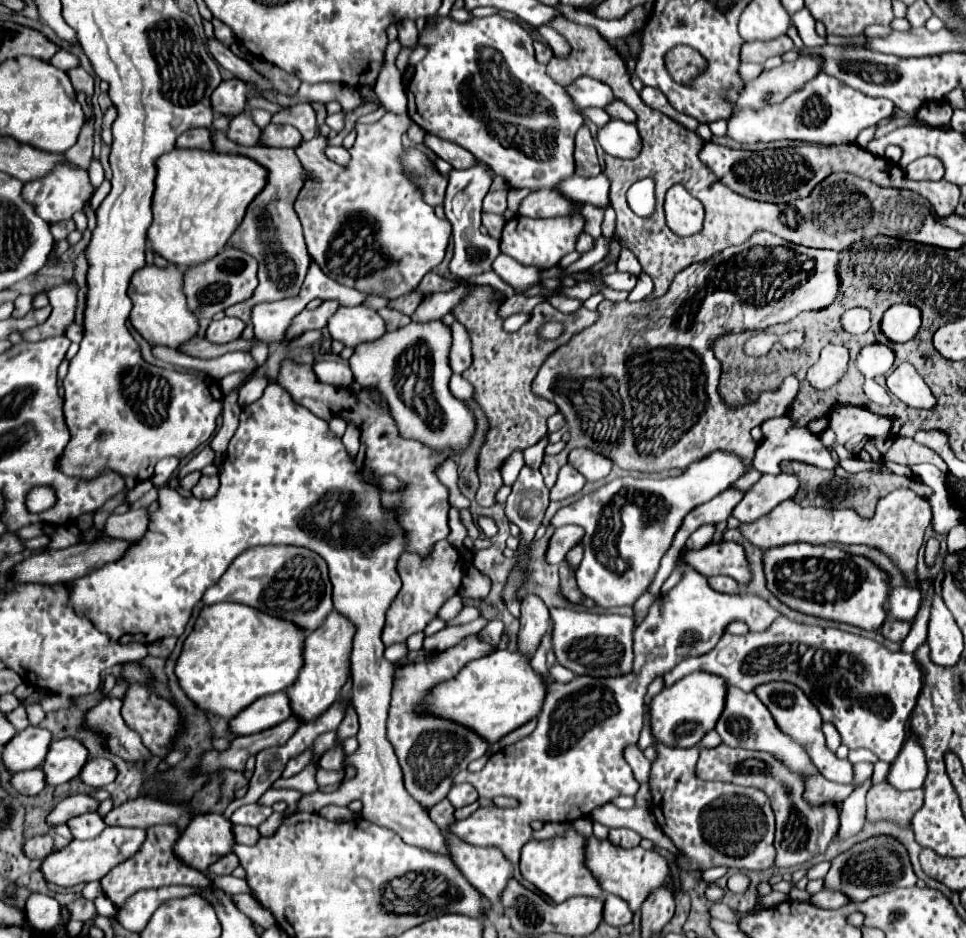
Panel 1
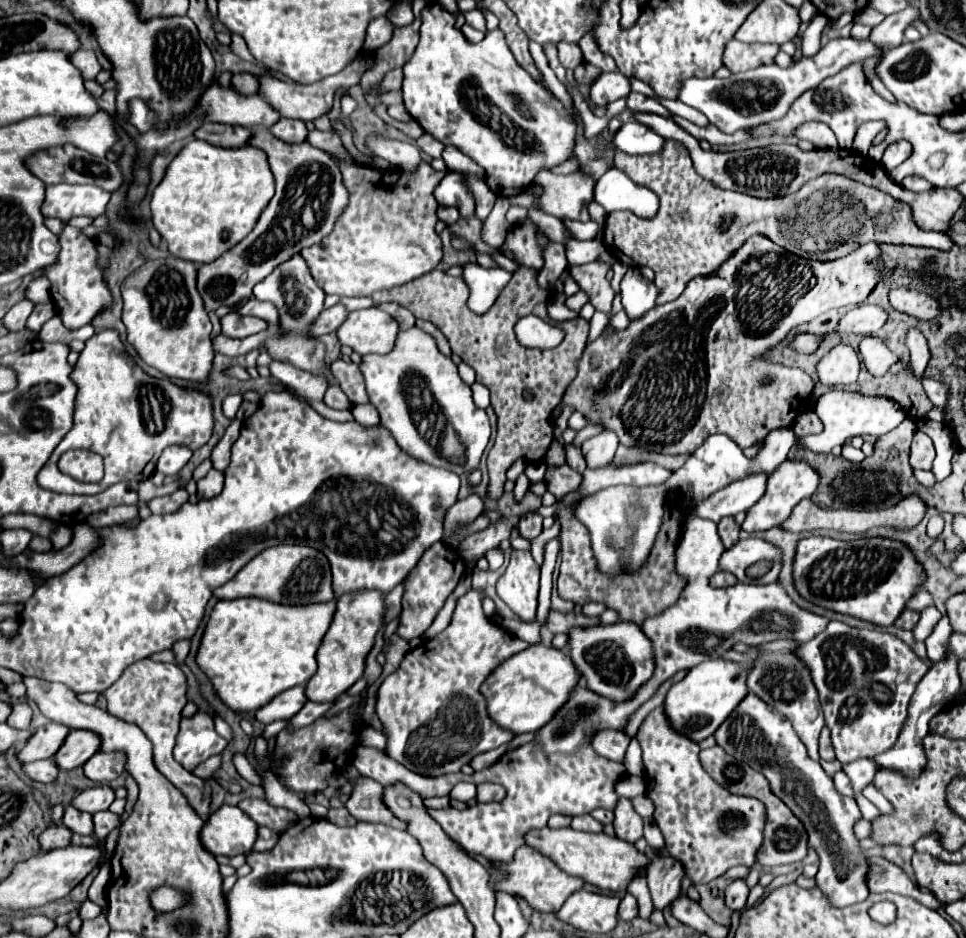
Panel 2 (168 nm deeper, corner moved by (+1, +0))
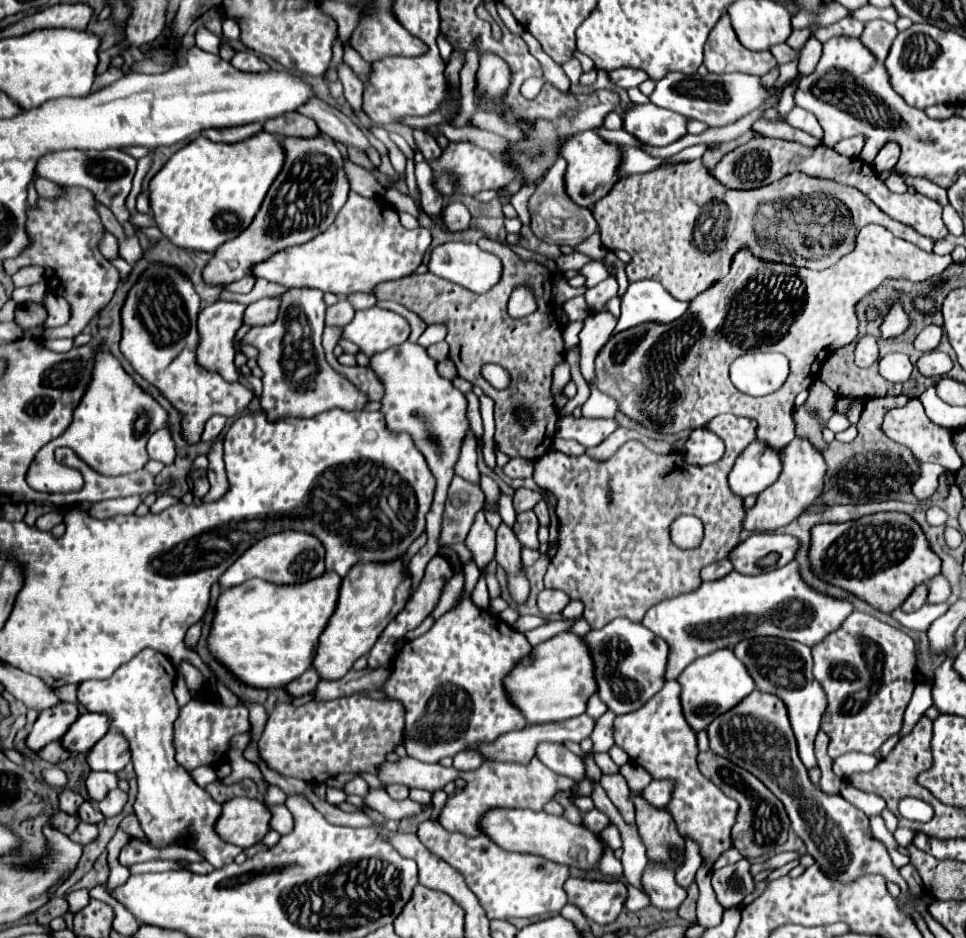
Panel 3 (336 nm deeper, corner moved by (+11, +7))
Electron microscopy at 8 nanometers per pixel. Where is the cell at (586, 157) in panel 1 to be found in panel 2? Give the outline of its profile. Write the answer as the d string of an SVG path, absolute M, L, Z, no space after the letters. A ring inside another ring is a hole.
M570 158L570 160L566 160L566 162L562 162L562 164L554 166L554 168L550 168L550 172L554 172L554 174L572 174L576 170L580 170L580 164L578 164L576 158Z

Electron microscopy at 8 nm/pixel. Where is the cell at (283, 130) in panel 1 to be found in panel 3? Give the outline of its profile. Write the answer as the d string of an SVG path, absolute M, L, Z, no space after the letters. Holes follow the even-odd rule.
M296 111L284 113L284 117L272 117L272 121L264 123L264 131L278 137L316 137L320 129L316 123Z

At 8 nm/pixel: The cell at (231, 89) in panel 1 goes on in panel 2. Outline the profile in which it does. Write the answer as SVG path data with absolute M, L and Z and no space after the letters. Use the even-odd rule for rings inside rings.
M238 72L238 74L234 74L234 76L232 76L232 84L234 84L234 88L236 88L238 92L242 92L244 96L256 94L258 88L260 88L260 80L258 80L258 76L252 74L252 72Z

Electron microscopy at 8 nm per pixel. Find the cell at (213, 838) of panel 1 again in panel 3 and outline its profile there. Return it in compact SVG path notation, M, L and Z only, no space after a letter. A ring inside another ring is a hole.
M234 797L222 803L222 813L214 825L214 831L232 845L242 849L262 841L270 831L268 809L262 801L248 797Z

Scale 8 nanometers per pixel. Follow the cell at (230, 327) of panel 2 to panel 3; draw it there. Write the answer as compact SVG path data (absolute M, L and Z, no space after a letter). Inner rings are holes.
M260 299L256 303L250 303L244 311L242 323L256 327L256 325L268 325L276 319L276 309L278 309L278 301L276 299Z

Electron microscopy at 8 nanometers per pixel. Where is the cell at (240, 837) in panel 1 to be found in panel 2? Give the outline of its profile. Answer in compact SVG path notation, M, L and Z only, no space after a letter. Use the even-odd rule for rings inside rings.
M260 828L260 834L258 834L258 840L256 840L256 844L254 844L254 850L258 850L258 852L264 852L264 850L268 850L268 848L272 848L274 844L278 844L278 834L274 834L274 832L270 832L268 828Z

